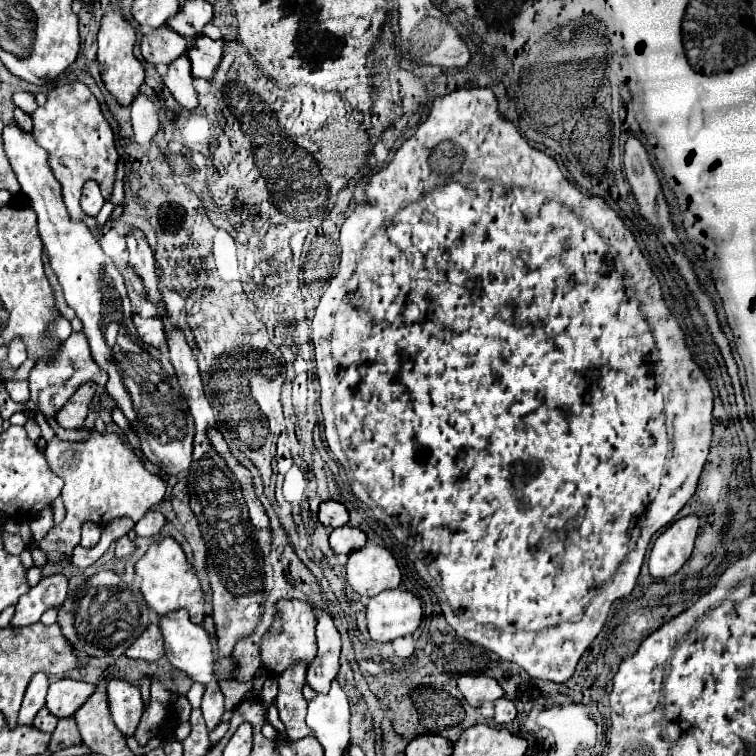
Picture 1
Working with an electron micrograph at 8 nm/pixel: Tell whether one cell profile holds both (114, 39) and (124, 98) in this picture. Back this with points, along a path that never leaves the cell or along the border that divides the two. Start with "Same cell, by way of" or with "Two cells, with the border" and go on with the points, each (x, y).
Same cell, by way of (125, 94)

